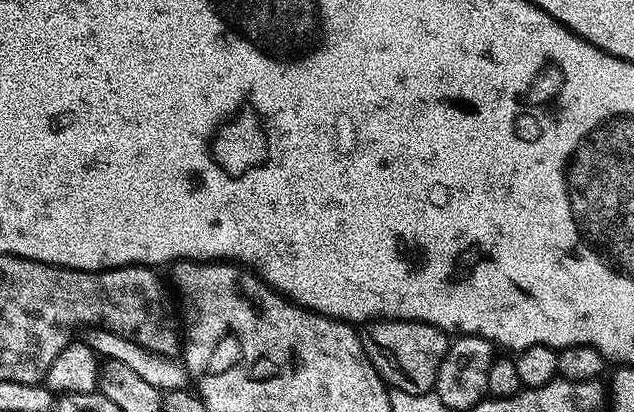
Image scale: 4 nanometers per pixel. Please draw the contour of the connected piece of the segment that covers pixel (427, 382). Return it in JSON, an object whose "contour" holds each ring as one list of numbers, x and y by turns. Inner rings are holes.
{"contour":[[373,319,359,330,360,342,364,354,370,359,374,371,384,380,385,385,398,391,410,391,410,395,422,395,435,390,438,379,438,367,442,367,442,359,448,350,449,334,444,330,427,325,421,321,385,321]]}

